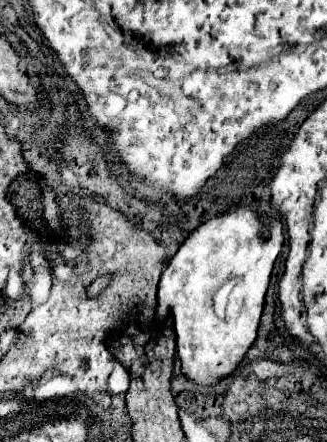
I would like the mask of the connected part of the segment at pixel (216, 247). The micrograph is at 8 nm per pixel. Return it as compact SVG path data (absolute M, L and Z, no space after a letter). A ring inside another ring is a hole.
M239 206L209 218L179 246L161 274L157 318L163 320L171 314L173 330L177 334L177 356L187 378L211 386L219 378L233 374L257 336L265 292L281 248L283 224L277 218L265 220L251 206ZM233 278L237 278L237 292L235 296L229 296L225 312L219 318L213 308L213 294Z

